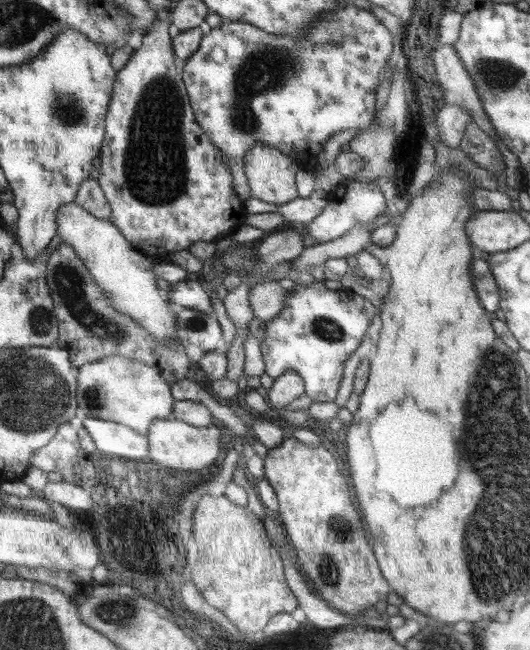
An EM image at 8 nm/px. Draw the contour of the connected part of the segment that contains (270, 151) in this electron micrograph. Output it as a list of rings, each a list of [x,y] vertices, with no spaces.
[[[258,142],[245,154],[244,167],[250,185],[251,197],[273,205],[286,204],[298,197],[295,174],[303,165],[296,159],[290,158],[290,155],[284,151]]]

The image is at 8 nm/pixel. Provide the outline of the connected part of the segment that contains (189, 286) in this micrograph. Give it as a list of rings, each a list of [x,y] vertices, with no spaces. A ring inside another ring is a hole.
[[[186,279],[184,282],[173,284],[166,295],[172,304],[179,304],[184,308],[200,312],[212,313],[210,295],[202,289],[198,281]]]

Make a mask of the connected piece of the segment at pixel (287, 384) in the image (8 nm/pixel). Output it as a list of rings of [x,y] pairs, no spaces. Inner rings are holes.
[[[288,370],[281,377],[275,378],[270,390],[264,391],[269,404],[274,408],[283,408],[291,405],[305,393],[304,379],[296,370]]]

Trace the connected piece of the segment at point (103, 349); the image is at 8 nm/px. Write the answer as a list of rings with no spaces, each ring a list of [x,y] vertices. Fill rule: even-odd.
[[[63,242],[57,247],[50,255],[48,259],[48,263],[42,266],[42,269],[47,274],[48,285],[50,289],[50,294],[54,297],[54,306],[57,306],[57,315],[58,322],[60,323],[60,336],[58,337],[57,345],[59,348],[71,350],[70,354],[73,354],[75,357],[72,359],[72,363],[74,366],[81,367],[82,365],[88,364],[89,362],[96,362],[98,360],[102,360],[103,357],[110,357],[114,355],[120,355],[135,361],[140,361],[146,363],[148,366],[157,367],[161,374],[165,377],[166,382],[170,384],[174,382],[178,382],[178,380],[184,380],[186,378],[186,374],[188,374],[188,370],[190,370],[190,364],[192,364],[192,351],[188,344],[183,340],[179,335],[177,339],[168,339],[164,344],[159,343],[157,338],[154,335],[151,335],[140,323],[136,324],[134,322],[134,318],[130,318],[130,316],[126,316],[126,314],[117,311],[111,300],[107,297],[107,294],[103,291],[103,288],[95,281],[93,274],[90,272],[89,268],[86,266],[86,262],[82,260],[74,250],[73,246],[70,246],[68,243]]]

